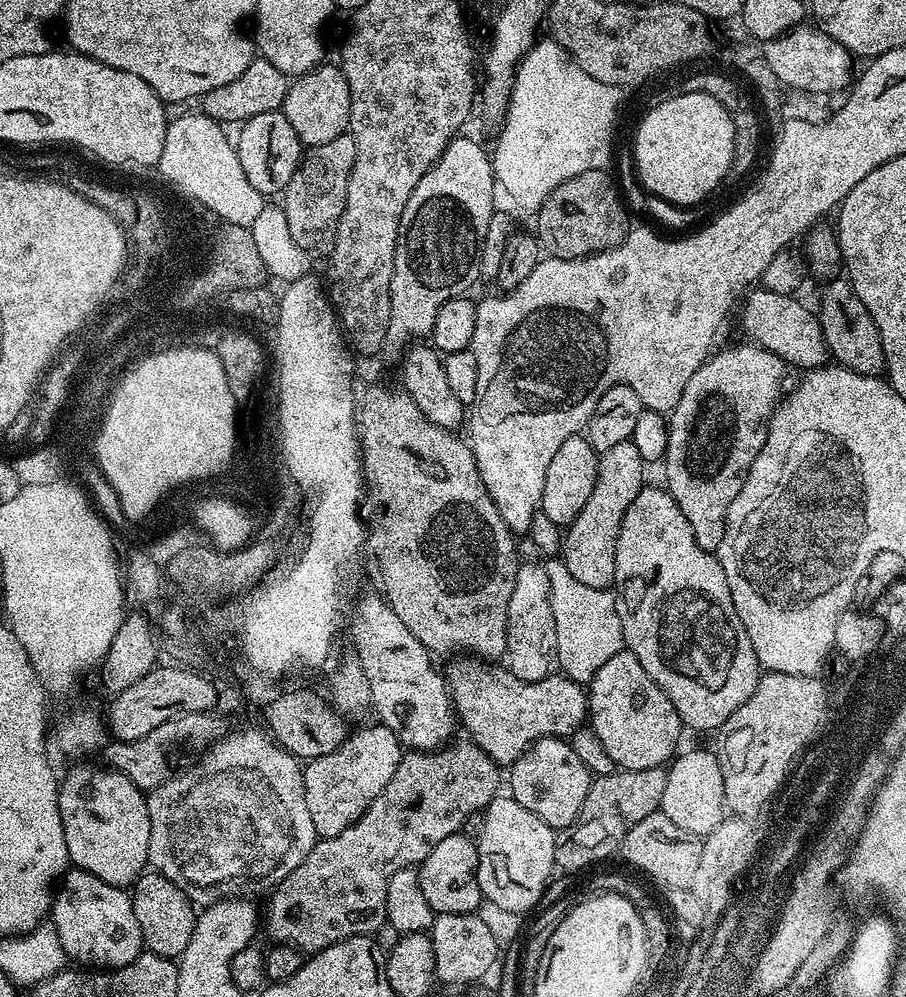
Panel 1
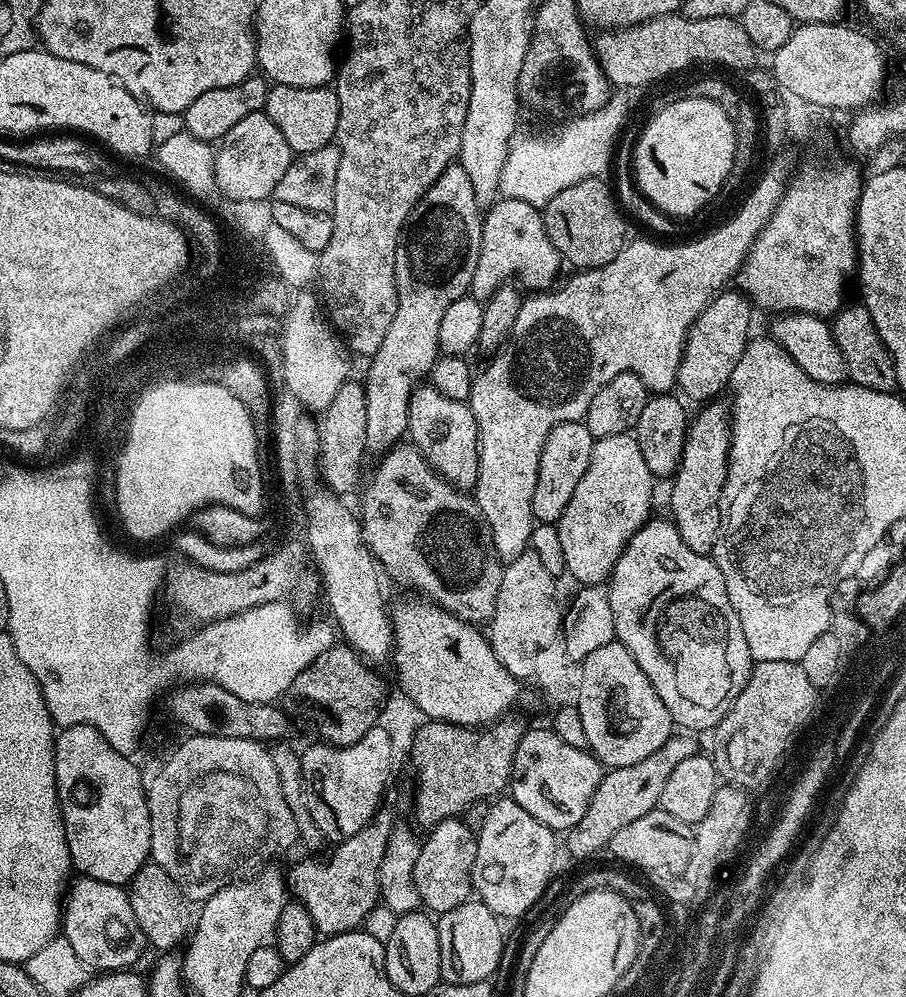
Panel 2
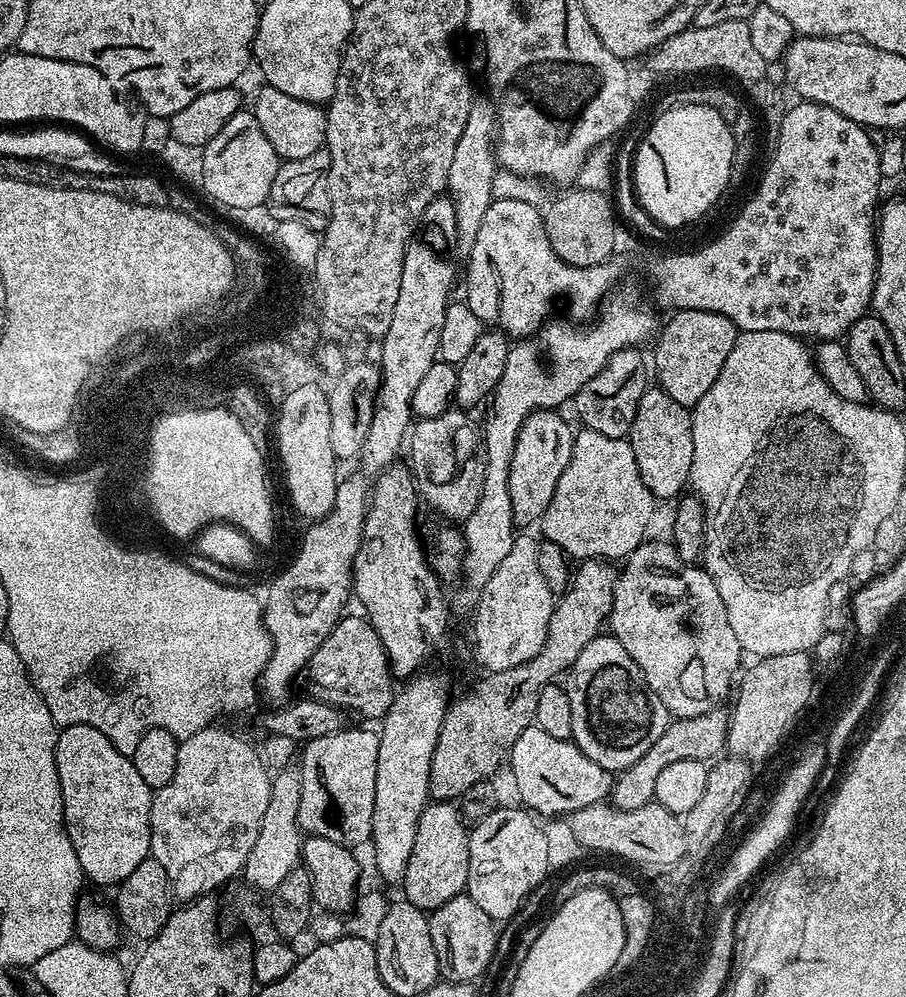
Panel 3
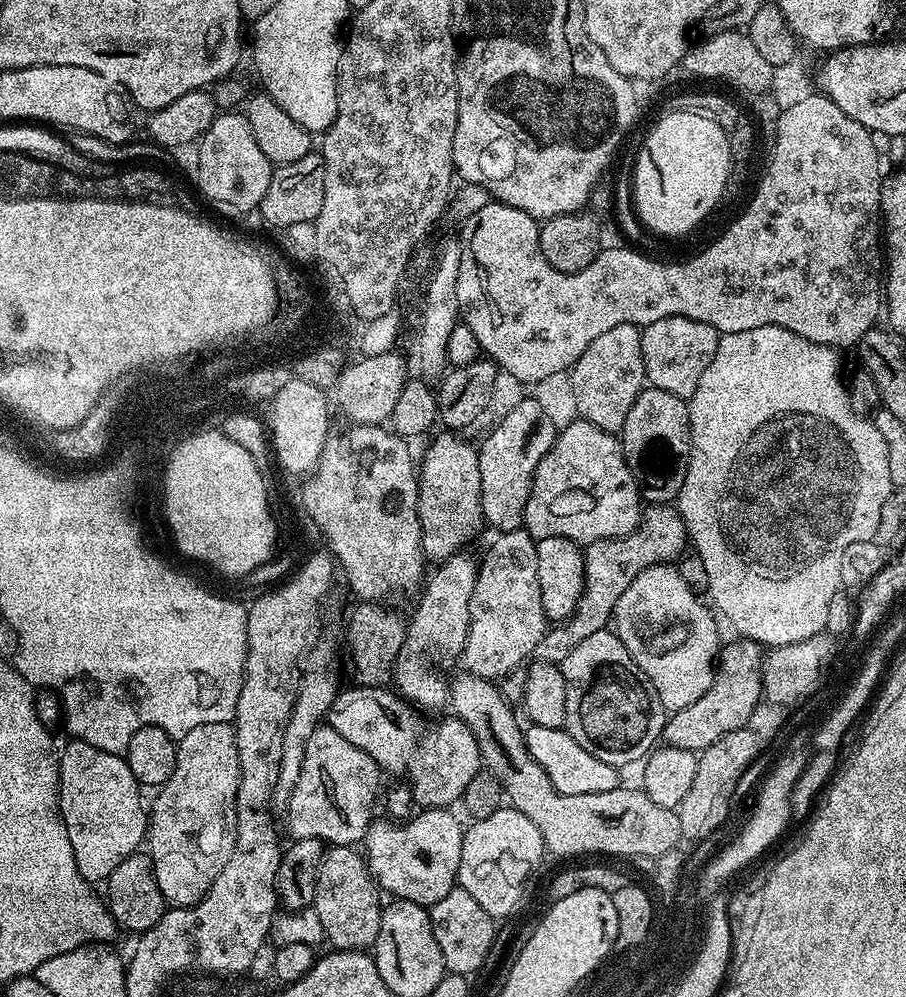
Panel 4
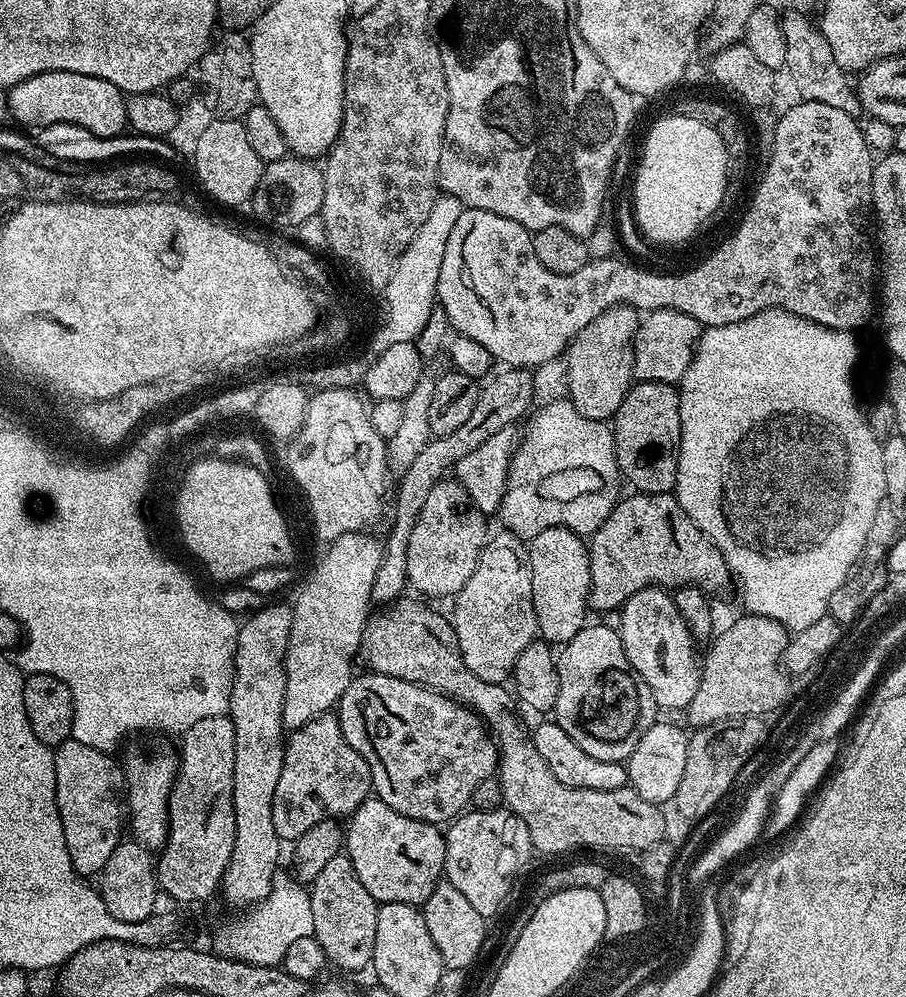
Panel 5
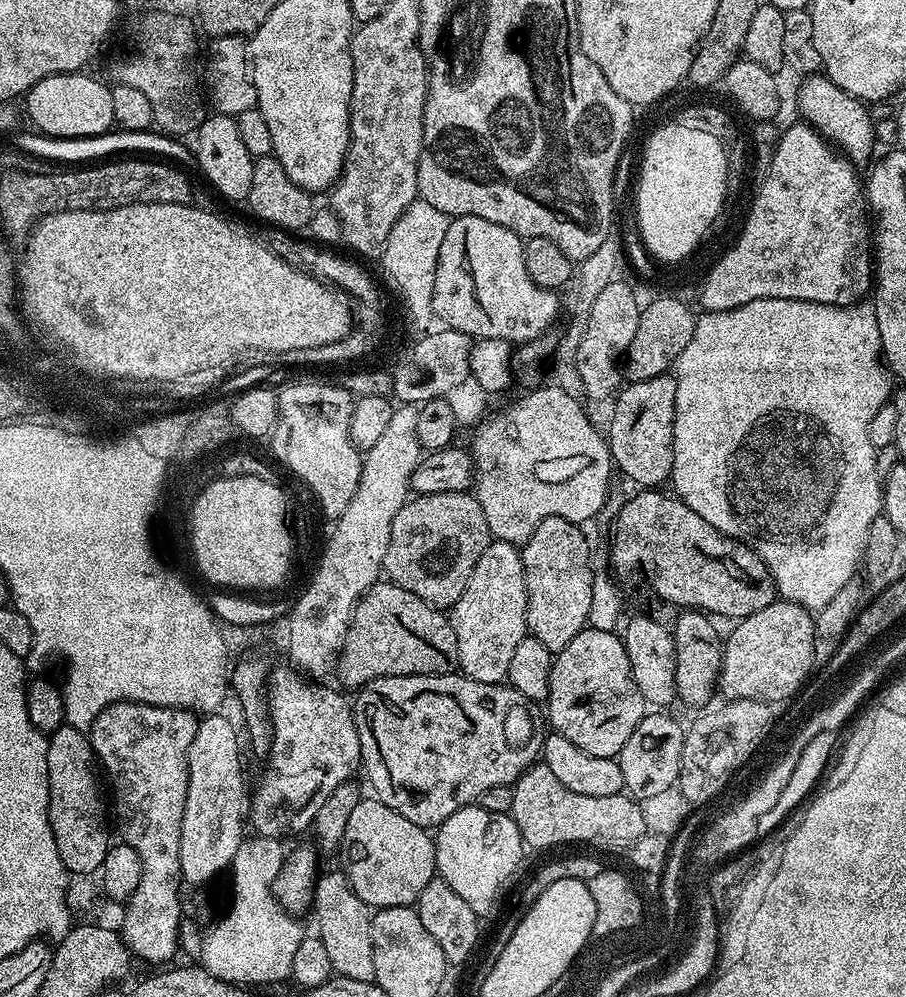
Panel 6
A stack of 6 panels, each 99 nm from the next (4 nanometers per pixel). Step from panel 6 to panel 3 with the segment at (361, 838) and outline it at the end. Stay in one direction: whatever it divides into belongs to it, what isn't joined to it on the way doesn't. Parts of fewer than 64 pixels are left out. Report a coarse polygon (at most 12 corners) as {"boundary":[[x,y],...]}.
{"boundary":[[432,802],[402,896],[431,910],[468,887],[469,825]]}

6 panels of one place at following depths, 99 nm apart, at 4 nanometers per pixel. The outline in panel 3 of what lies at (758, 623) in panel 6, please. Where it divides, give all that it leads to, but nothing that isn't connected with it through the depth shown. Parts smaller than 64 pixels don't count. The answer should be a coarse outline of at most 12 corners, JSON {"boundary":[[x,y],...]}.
{"boundary":[[729,713],[673,719],[646,754],[615,777],[611,803],[653,803],[670,762],[725,751]]}

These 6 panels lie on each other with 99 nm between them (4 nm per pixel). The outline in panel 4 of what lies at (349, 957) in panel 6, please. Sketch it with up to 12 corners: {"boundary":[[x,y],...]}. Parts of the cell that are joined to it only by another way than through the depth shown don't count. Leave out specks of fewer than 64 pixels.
{"boundary":[[333,845],[312,908],[337,951],[375,945],[382,902],[365,857]]}

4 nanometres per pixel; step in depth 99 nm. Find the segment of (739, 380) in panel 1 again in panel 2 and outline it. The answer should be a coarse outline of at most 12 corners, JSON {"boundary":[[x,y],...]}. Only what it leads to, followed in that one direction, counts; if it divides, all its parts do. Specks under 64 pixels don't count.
{"boundary":[[727,403],[691,417],[668,504],[694,554],[720,533],[732,422]]}

